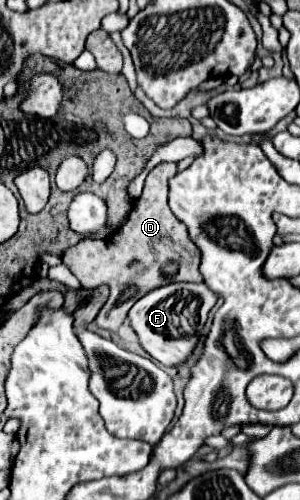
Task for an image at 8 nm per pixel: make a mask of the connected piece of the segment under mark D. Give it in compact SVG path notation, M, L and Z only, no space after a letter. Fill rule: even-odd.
M157 164L147 174L143 194L137 198L125 226L105 240L81 240L63 254L63 264L77 276L82 288L95 289L99 287L99 282L109 286L109 302L101 308L101 328L105 330L117 332L125 322L129 308L159 286L171 282L203 282L199 272L201 252L191 242L185 224L175 218L167 204L169 178L173 174L175 164Z

